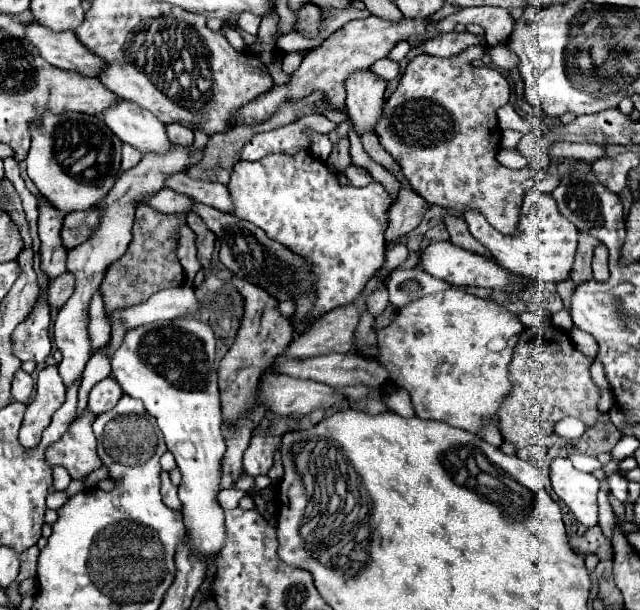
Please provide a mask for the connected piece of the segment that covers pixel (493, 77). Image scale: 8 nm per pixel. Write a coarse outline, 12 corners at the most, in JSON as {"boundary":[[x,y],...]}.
{"boundary":[[477,48],[415,56],[377,124],[413,190],[513,236],[543,178],[497,162]]}

